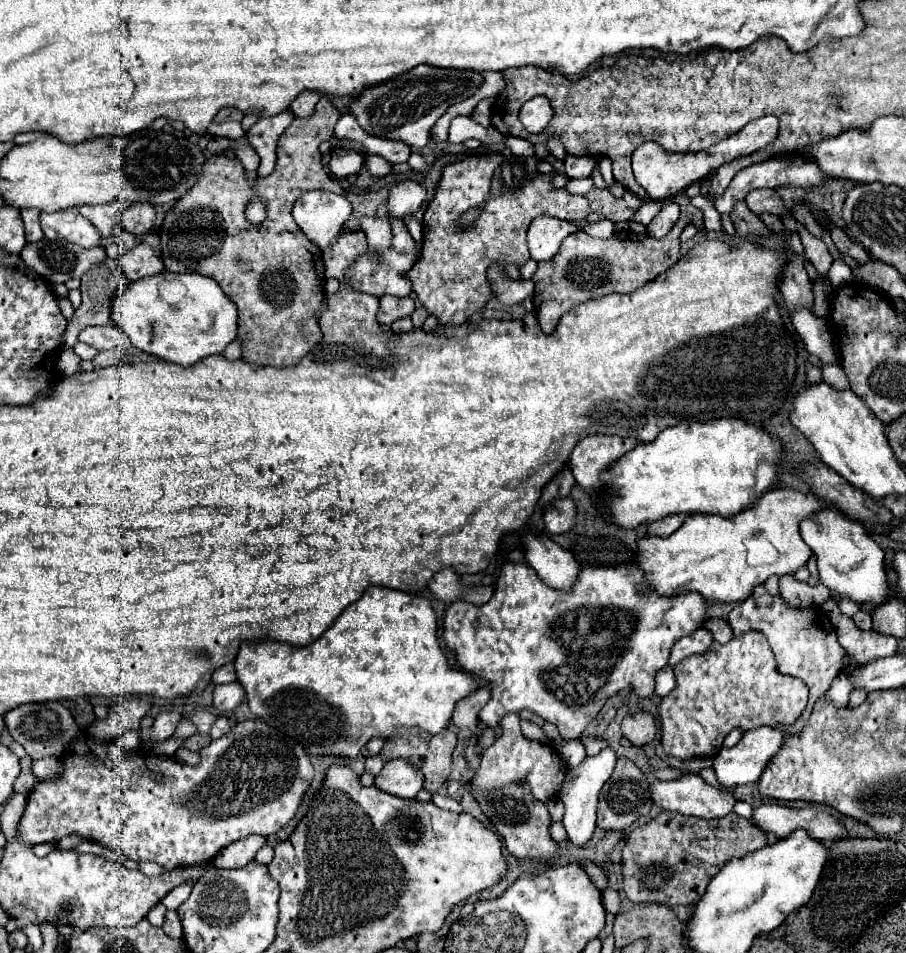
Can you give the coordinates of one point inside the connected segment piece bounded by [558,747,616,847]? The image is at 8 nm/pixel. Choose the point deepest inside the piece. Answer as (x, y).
(579, 792)

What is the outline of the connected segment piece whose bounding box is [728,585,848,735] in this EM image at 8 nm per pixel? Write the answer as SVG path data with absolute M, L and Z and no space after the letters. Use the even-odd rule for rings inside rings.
M760 585L746 601L738 603L728 613L728 625L732 627L734 637L740 637L748 631L764 633L774 651L776 669L784 675L798 677L800 681L806 683L810 691L806 709L794 725L785 727L793 735L799 733L806 725L816 699L828 691L828 685L832 685L832 679L840 675L840 671L846 665L844 661L848 657L848 653L838 643L838 637L828 613L822 607L808 607L808 609L788 607L780 595L770 595L766 587Z

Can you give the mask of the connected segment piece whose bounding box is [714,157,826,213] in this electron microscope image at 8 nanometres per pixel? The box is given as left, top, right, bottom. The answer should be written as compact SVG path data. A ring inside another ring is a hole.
M788 157L768 159L762 163L754 163L752 167L746 167L744 171L738 171L738 175L726 187L724 195L714 195L714 207L718 209L718 213L730 213L732 205L736 201L742 201L748 195L748 191L752 191L752 189L762 189L762 187L776 189L776 187L790 187L790 185L794 185L794 187L818 187L824 181L826 179L814 161L806 161L802 157L796 157L790 161L788 161Z

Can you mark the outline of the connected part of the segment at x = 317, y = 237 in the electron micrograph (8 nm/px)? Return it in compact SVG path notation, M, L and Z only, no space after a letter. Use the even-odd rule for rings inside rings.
M306 191L292 209L294 221L304 235L320 249L330 245L352 215L352 205L344 195L330 191Z

